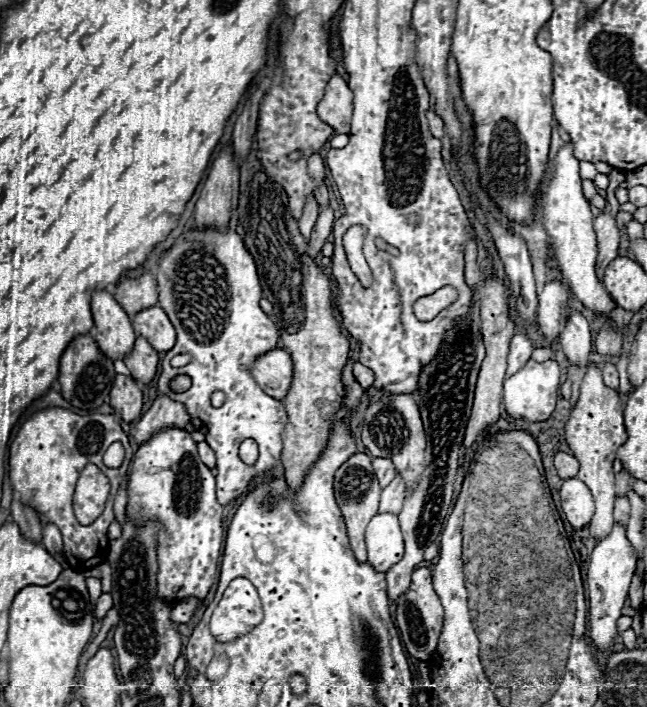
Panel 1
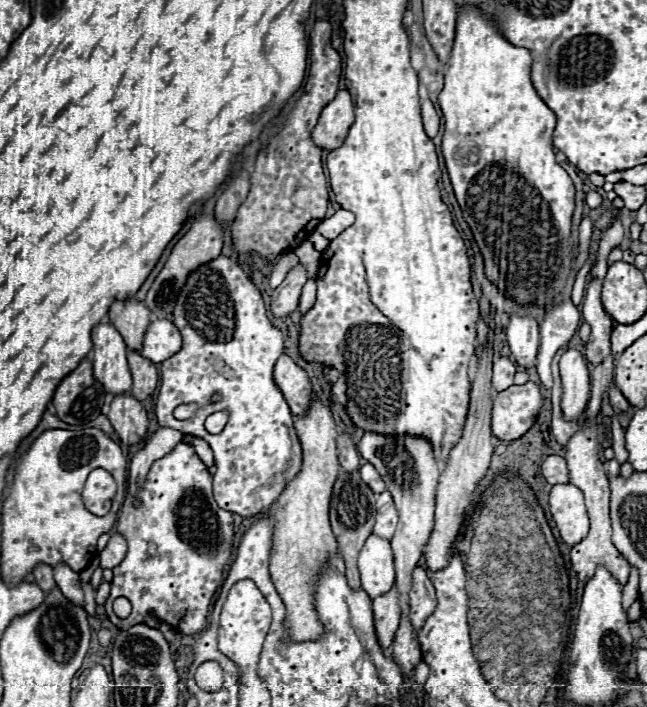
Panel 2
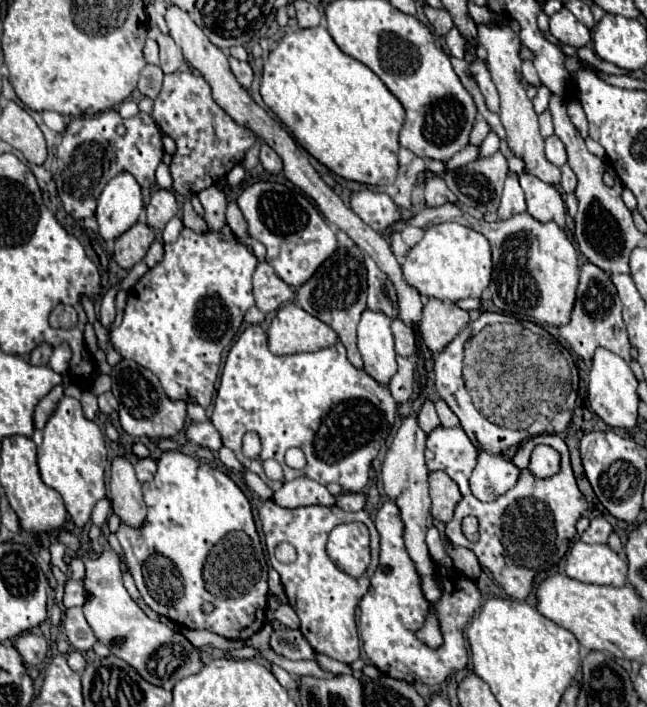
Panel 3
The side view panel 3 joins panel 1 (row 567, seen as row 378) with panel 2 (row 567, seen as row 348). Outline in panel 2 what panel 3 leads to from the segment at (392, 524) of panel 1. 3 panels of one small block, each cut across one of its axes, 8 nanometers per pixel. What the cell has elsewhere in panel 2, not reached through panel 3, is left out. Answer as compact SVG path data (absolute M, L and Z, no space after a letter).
M370 534L360 550L358 568L362 576L362 588L370 598L388 592L394 584L394 554L390 540Z

